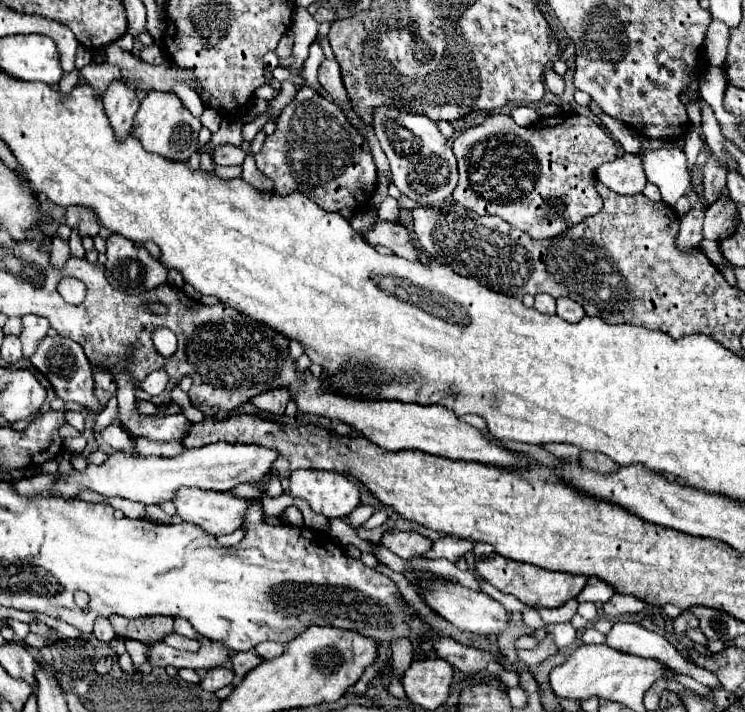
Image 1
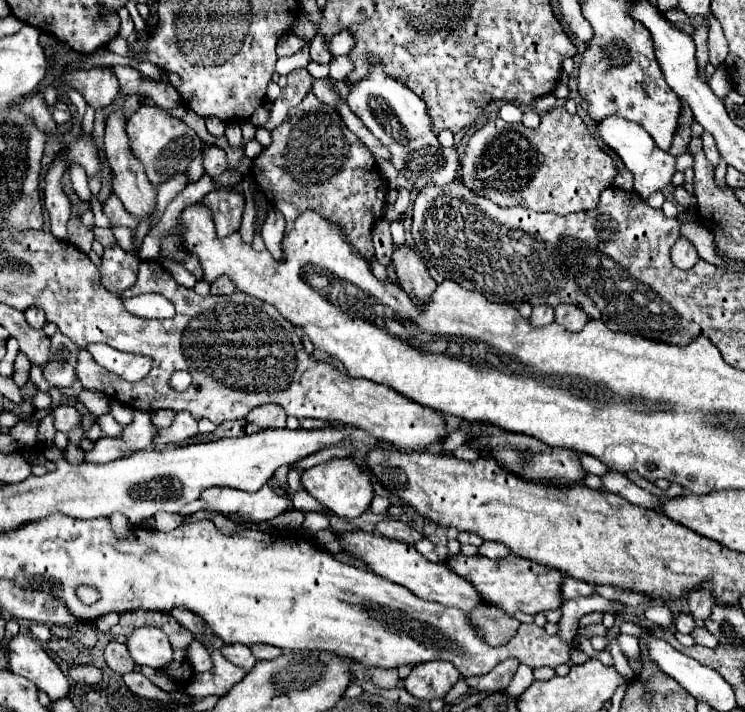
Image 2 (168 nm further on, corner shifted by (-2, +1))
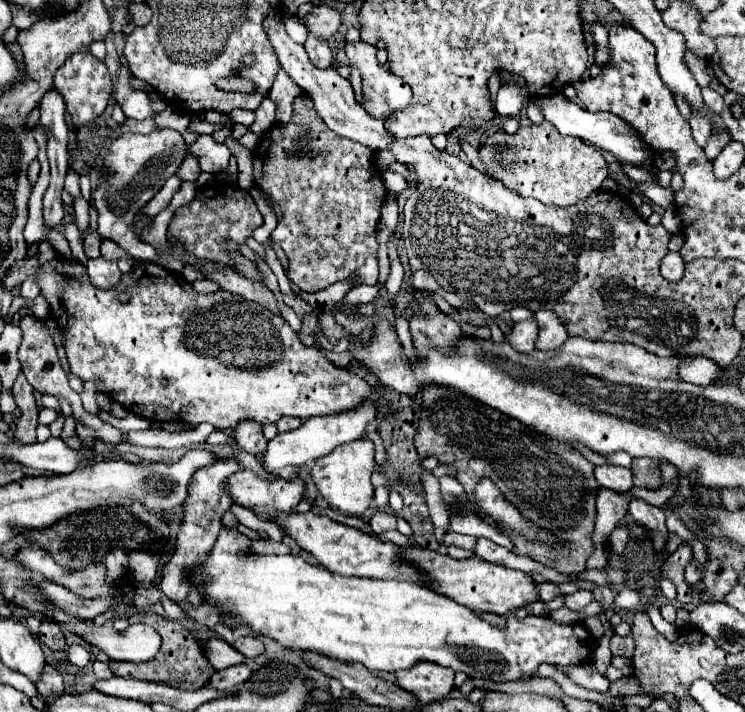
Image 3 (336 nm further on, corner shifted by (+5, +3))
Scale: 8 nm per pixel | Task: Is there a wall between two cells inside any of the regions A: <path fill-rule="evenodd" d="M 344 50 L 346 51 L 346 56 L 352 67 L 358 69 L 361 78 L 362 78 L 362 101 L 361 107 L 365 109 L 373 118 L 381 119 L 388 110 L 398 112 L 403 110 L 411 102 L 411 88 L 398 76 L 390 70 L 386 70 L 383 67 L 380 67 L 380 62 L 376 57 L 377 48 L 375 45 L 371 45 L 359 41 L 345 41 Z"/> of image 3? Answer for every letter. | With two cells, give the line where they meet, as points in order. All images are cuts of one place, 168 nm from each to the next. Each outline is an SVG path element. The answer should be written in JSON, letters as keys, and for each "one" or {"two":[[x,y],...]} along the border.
{"A":"one"}

